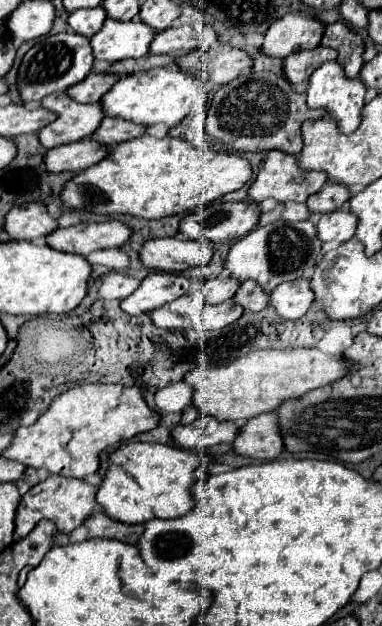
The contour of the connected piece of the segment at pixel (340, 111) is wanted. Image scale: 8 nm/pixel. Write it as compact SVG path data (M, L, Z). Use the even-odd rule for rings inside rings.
M328 61L328 63L320 65L310 77L308 107L310 109L326 109L328 115L338 121L338 127L344 133L352 133L352 131L356 131L356 127L362 121L364 93L366 93L366 85L360 81L360 77L350 79L350 77L346 77L346 73L338 61Z

